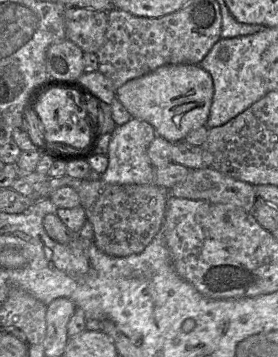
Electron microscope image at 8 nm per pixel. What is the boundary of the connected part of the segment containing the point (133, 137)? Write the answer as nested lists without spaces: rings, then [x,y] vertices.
[[[133,117],[122,125],[116,125],[111,133],[108,147],[108,166],[100,178],[109,184],[155,184],[155,167],[150,162],[147,149],[156,136],[156,131],[152,125]]]

